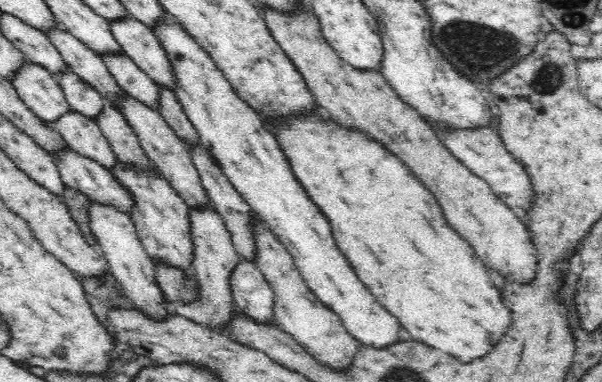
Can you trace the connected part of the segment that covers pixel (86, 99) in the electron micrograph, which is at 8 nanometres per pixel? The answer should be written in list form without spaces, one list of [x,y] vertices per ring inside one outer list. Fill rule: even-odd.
[[[69,69],[65,73],[61,73],[57,80],[72,111],[93,120],[103,111],[106,102],[76,73]]]

